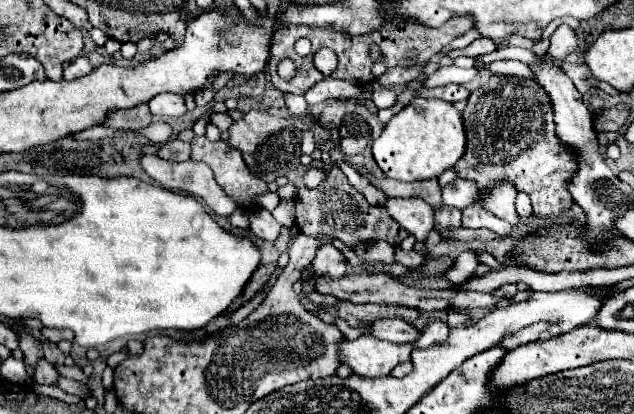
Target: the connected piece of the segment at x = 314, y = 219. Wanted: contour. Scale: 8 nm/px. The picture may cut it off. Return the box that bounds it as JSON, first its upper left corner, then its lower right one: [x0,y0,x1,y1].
[287,162,409,246]

